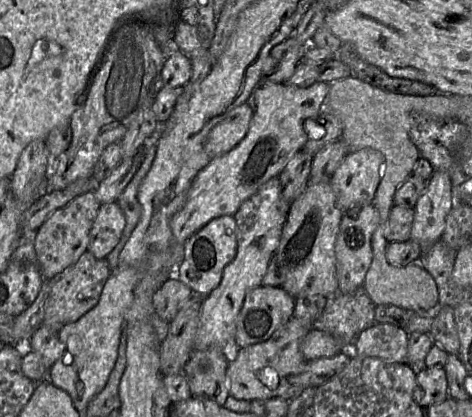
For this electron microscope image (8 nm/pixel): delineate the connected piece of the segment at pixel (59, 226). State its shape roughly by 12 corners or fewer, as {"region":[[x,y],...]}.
{"region":[[94,191],[55,210],[36,231],[52,279],[88,250],[101,203]]}

